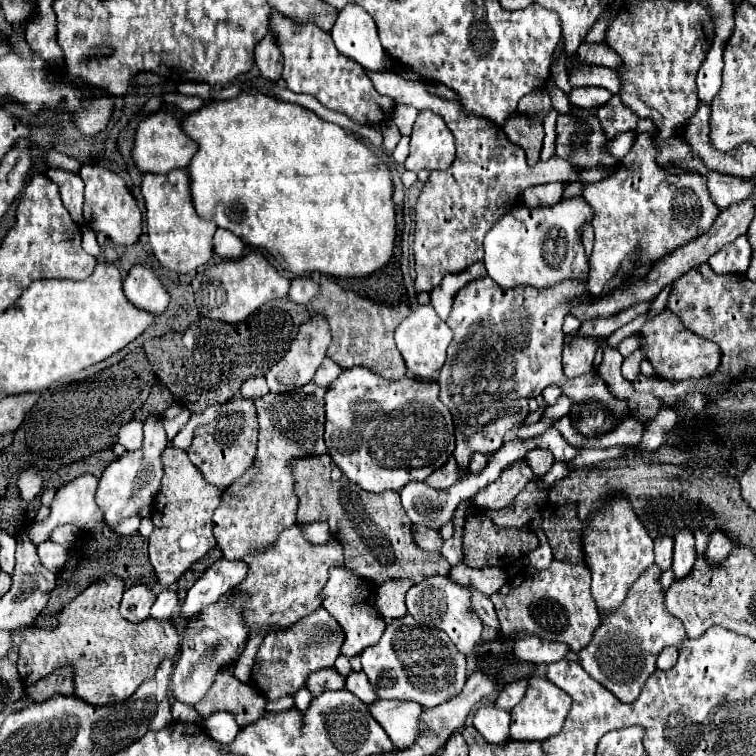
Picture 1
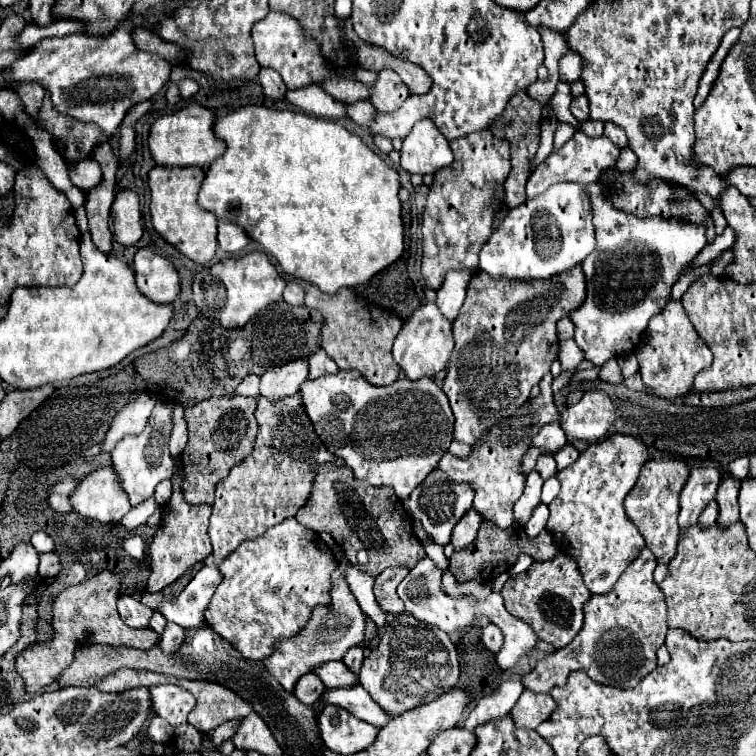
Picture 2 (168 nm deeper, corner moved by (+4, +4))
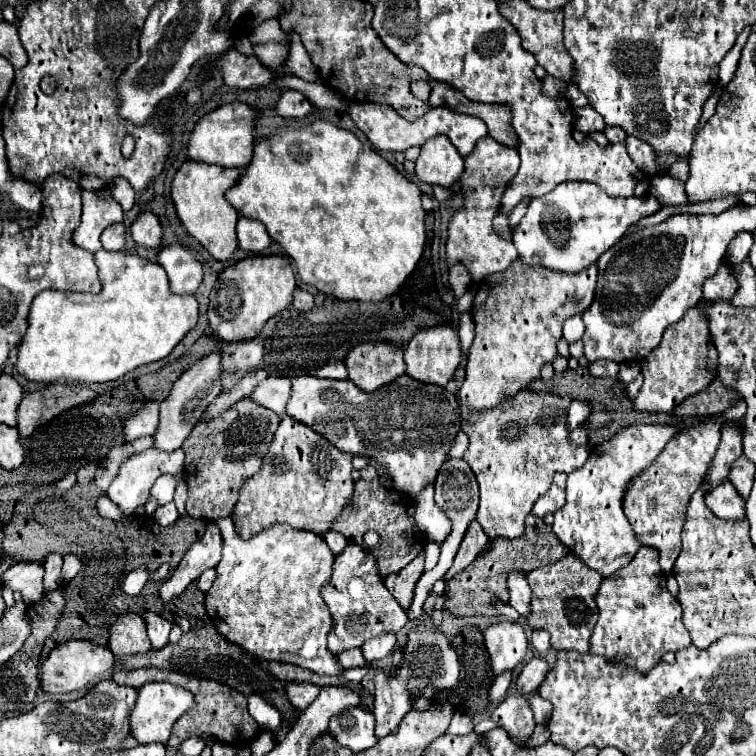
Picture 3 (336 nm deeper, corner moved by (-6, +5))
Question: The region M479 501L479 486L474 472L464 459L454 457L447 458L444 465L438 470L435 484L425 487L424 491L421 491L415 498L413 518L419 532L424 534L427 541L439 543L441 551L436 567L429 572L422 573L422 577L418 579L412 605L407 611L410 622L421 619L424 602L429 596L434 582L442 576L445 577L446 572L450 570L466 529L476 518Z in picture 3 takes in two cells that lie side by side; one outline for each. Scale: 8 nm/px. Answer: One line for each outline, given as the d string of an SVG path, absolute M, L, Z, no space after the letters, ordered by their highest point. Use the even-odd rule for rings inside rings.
M447 458L444 465L438 470L433 488L436 506L439 506L440 510L443 510L444 514L447 514L448 519L451 520L451 532L448 533L448 537L440 544L441 551L436 567L429 572L422 573L422 577L418 579L412 605L410 605L407 611L410 622L421 619L424 602L429 596L431 588L435 584L434 582L442 578L442 576L445 577L446 572L450 570L460 543L464 539L466 529L468 529L470 522L473 522L476 518L479 507L480 493L478 482L474 472L472 472L472 469L470 469L470 466L464 459Z
M433 485L425 487L415 498L413 518L427 541L441 544L451 532L451 520L436 506Z

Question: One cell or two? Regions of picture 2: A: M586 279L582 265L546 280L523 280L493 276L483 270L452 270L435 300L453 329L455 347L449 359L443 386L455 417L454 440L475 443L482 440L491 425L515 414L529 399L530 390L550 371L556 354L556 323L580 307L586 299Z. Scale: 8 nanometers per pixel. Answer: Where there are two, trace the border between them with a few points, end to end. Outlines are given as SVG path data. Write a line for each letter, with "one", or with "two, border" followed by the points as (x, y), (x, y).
A: two, border (477, 270), (467, 284), (464, 300), (455, 319), (451, 322)

